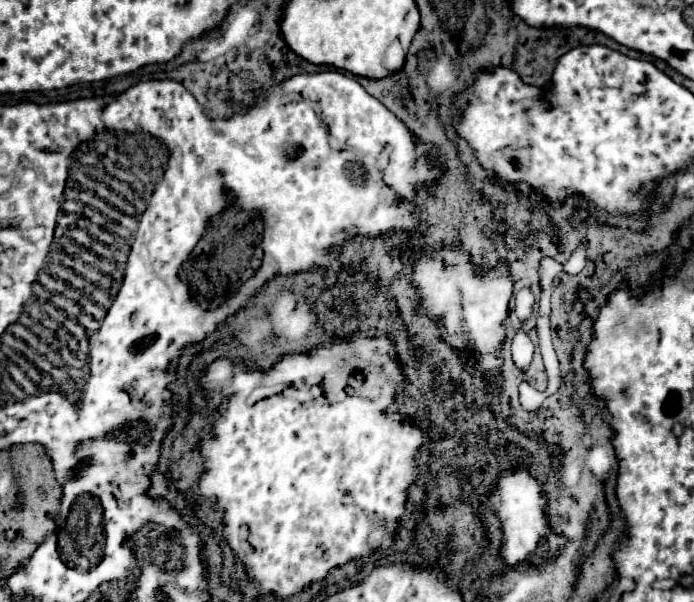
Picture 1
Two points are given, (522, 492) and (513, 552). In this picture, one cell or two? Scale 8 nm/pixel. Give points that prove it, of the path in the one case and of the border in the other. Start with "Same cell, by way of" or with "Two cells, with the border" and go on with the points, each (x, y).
Same cell, by way of (520, 522)

